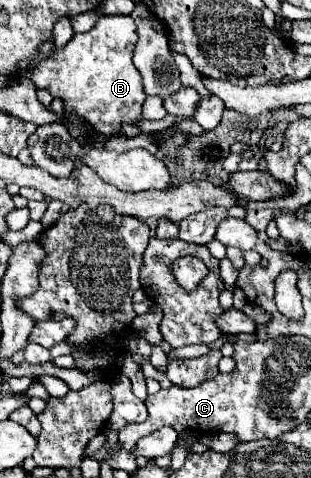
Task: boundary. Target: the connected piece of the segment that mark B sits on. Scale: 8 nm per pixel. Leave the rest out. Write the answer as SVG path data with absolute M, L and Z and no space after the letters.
M99 16L89 32L75 34L55 58L41 60L31 80L37 88L47 88L51 96L63 98L65 112L83 116L105 136L117 136L123 124L143 118L143 102L147 98L141 74L131 62L135 42L137 24L131 16Z

